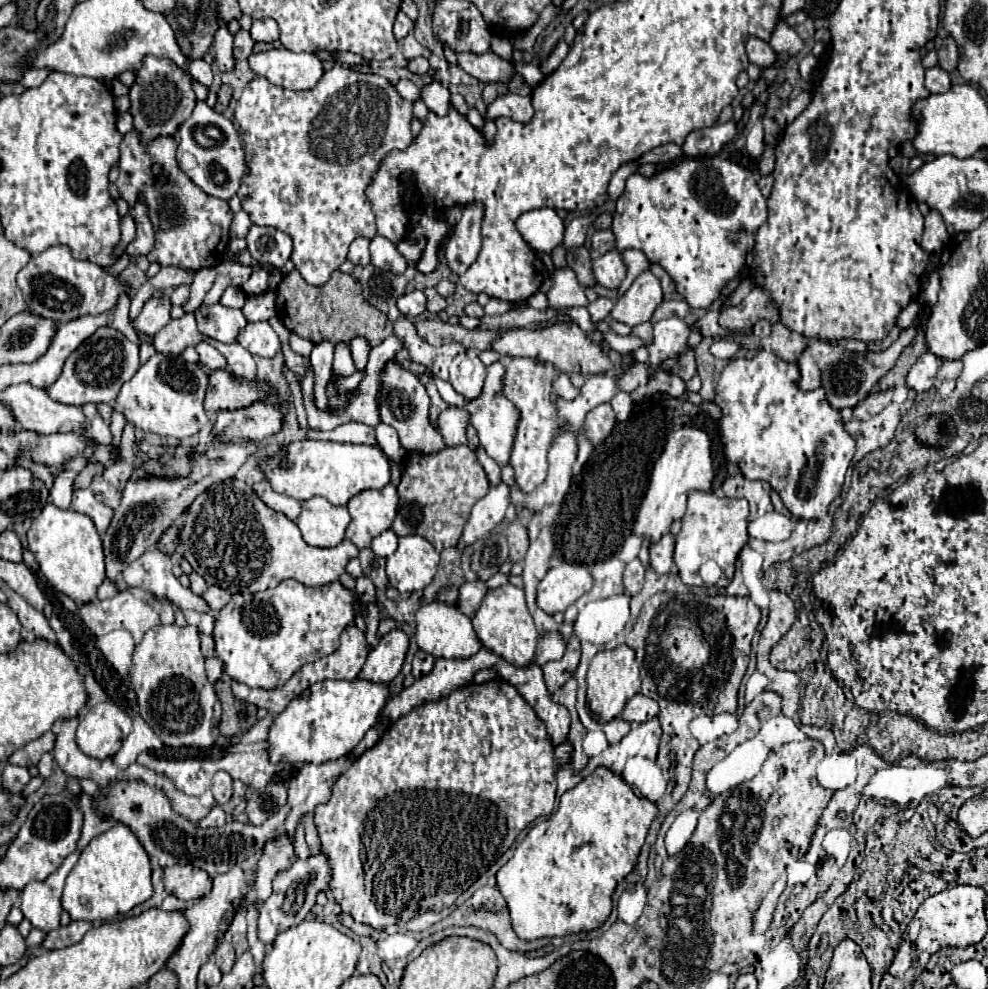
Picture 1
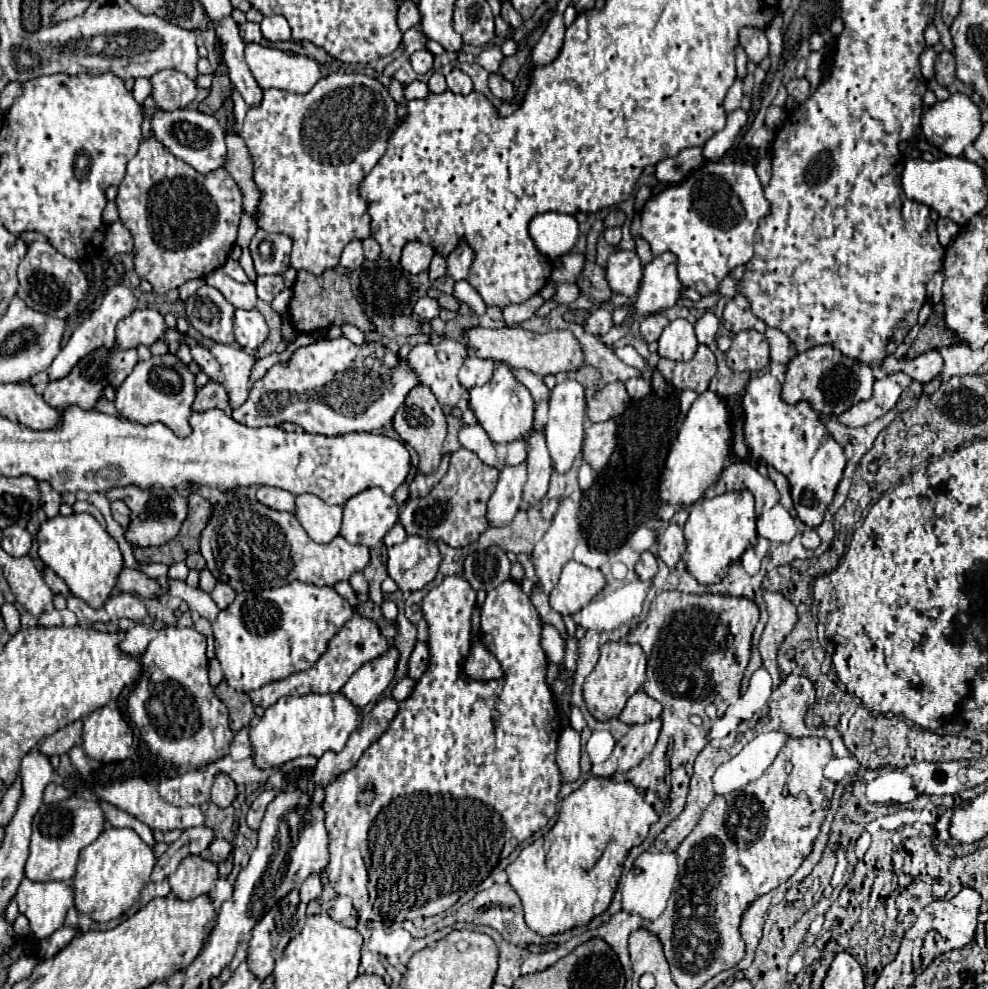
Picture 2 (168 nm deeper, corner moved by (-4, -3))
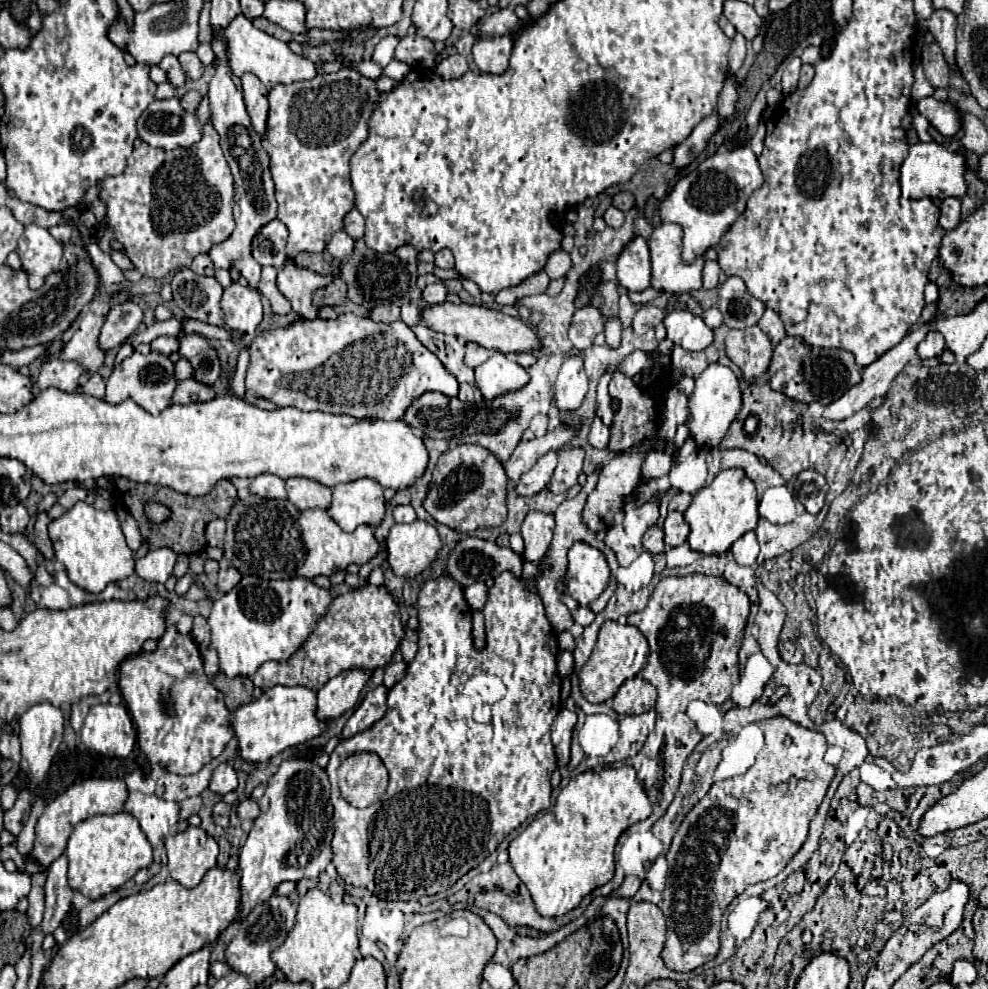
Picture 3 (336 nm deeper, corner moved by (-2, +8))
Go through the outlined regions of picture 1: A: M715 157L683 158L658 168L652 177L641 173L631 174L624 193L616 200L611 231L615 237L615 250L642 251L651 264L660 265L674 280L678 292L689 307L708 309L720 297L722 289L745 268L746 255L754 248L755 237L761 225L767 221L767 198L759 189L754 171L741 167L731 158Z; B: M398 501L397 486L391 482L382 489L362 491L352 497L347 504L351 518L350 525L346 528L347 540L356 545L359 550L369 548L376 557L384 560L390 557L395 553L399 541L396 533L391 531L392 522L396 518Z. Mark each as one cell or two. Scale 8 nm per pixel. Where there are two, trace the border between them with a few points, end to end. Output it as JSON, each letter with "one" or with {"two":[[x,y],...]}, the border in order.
{"A":"one","B":{"two":[[390,529],[387,528],[380,532],[370,542],[369,548]]}}

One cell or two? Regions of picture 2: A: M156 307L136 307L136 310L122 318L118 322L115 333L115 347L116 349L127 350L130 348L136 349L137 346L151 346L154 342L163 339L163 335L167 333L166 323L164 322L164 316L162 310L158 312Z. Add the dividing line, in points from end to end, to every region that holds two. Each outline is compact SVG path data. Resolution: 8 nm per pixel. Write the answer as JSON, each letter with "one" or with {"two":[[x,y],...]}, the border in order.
{"A":"one"}

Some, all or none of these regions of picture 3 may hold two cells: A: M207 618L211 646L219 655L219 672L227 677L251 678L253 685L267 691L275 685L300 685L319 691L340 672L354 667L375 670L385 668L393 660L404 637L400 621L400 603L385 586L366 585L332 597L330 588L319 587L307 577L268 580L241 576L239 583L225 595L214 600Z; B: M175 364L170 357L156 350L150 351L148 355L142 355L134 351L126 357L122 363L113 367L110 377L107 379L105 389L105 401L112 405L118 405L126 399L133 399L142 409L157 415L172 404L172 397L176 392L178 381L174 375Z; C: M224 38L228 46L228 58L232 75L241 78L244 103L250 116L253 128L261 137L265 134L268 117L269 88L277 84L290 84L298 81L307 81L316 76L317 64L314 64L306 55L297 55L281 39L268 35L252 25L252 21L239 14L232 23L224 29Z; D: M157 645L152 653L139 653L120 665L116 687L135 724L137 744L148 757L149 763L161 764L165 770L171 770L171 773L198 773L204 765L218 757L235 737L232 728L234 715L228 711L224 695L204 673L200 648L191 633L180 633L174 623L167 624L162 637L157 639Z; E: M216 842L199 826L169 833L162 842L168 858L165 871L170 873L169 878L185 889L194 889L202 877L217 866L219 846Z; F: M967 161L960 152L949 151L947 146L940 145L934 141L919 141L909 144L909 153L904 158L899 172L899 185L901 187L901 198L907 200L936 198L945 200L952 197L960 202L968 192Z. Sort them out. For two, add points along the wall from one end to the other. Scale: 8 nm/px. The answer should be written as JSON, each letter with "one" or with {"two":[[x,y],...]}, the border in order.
{"A":{"two":[[335,598],[317,621],[306,640],[284,662],[267,660],[251,678]]},"B":"one","C":{"two":[[241,78],[247,71],[253,72],[268,88]]},"D":"one","E":"one","F":"one"}

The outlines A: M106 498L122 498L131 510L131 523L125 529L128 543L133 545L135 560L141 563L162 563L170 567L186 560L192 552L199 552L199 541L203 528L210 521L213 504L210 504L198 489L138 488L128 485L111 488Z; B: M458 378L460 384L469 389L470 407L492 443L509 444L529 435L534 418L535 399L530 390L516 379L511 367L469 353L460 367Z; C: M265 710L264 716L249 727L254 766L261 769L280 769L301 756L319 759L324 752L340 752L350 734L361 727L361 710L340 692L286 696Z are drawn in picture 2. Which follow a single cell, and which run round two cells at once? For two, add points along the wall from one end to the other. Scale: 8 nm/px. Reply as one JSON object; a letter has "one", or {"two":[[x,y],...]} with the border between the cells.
{"A":{"two":[[192,490],[186,497],[187,508],[185,518],[173,537],[162,545],[133,546]]},"B":{"two":[[498,364],[483,384],[468,388]]},"C":"one"}

